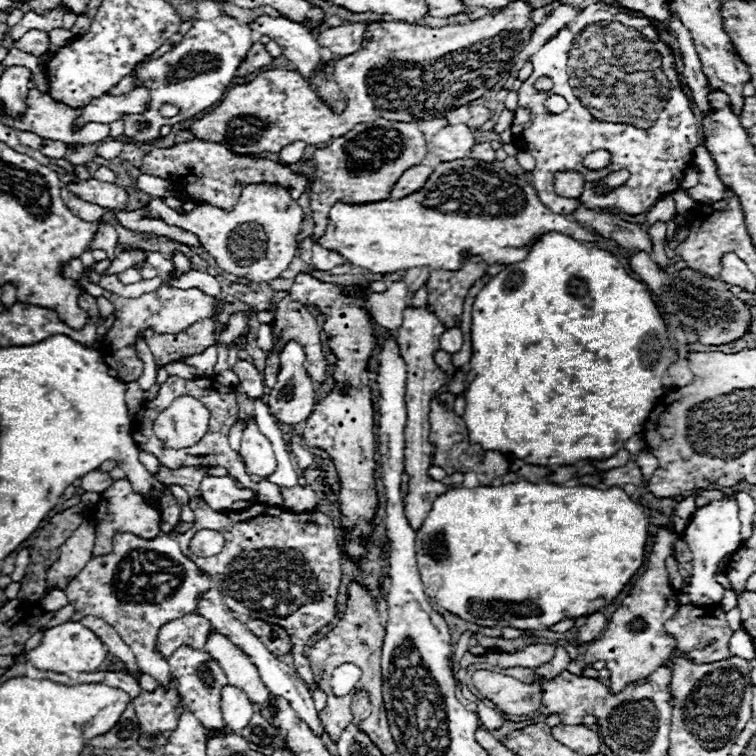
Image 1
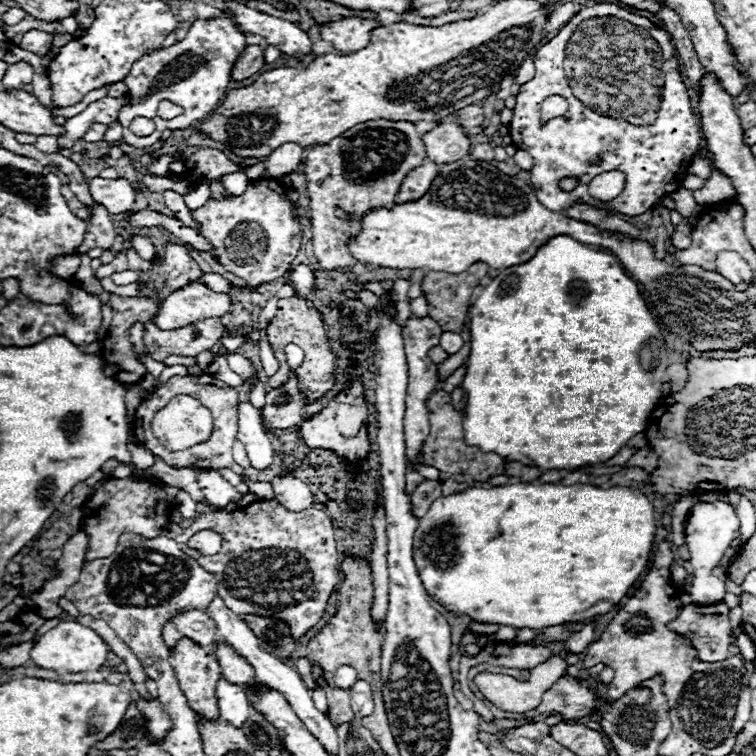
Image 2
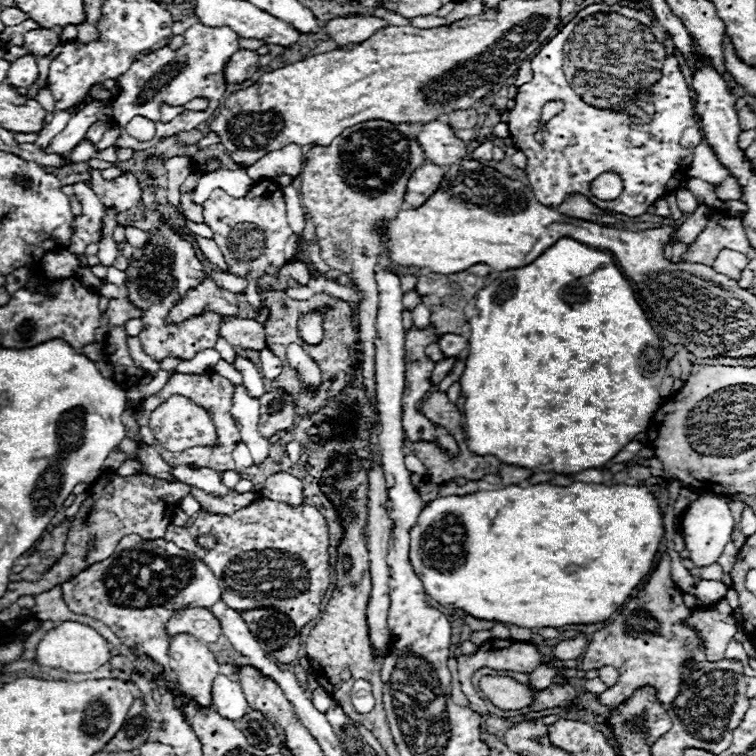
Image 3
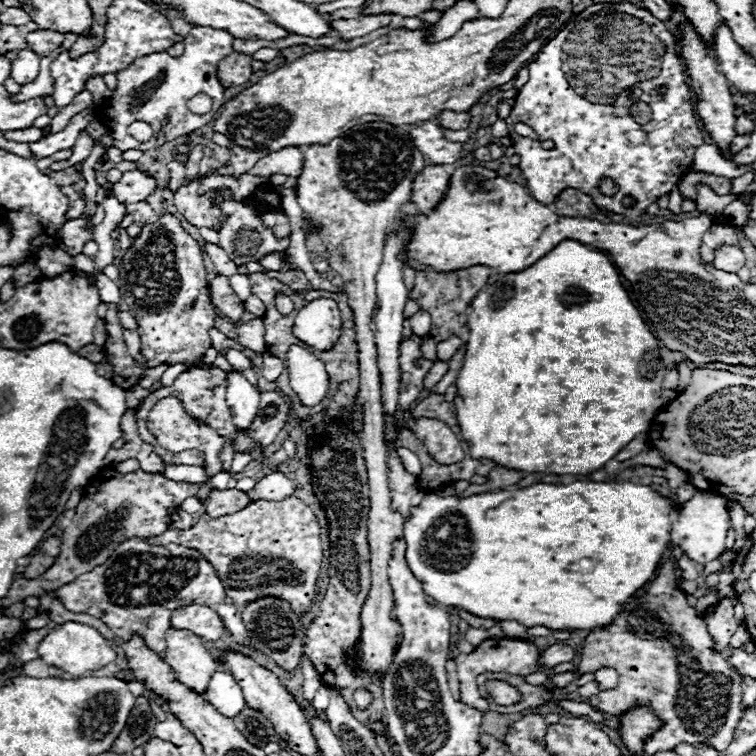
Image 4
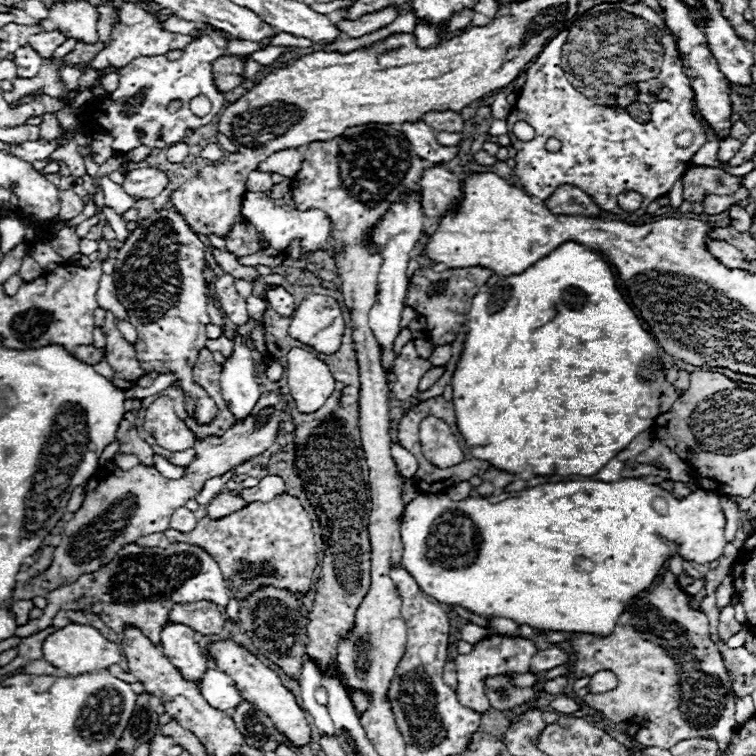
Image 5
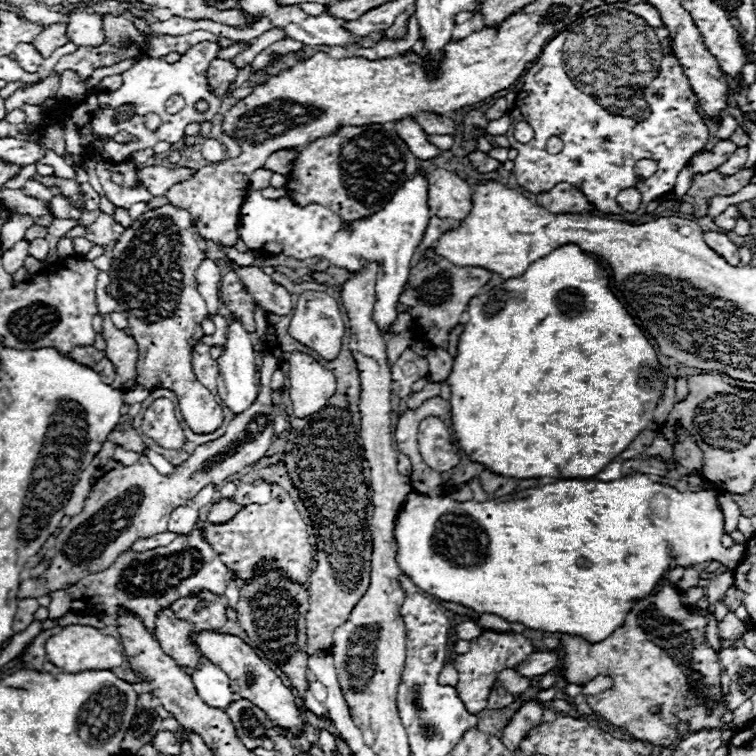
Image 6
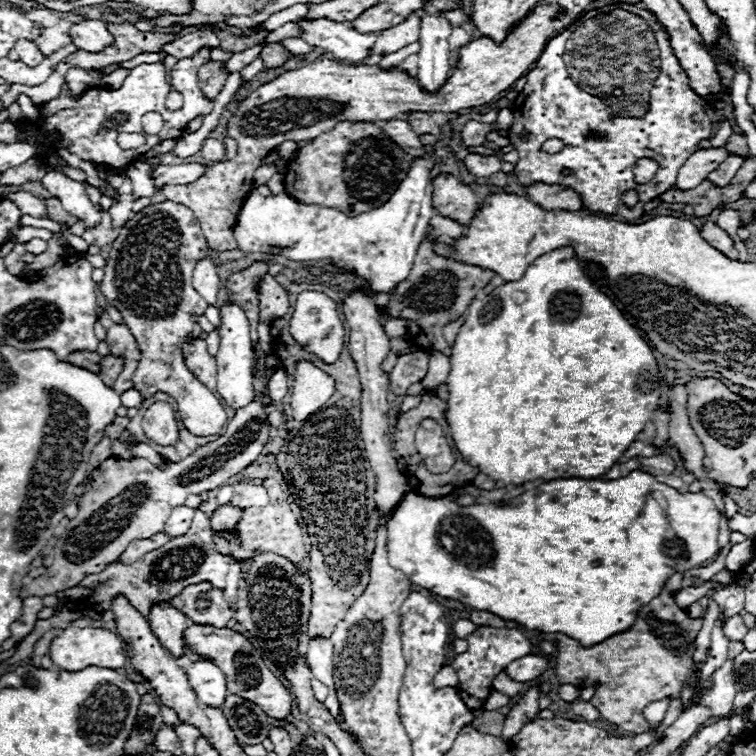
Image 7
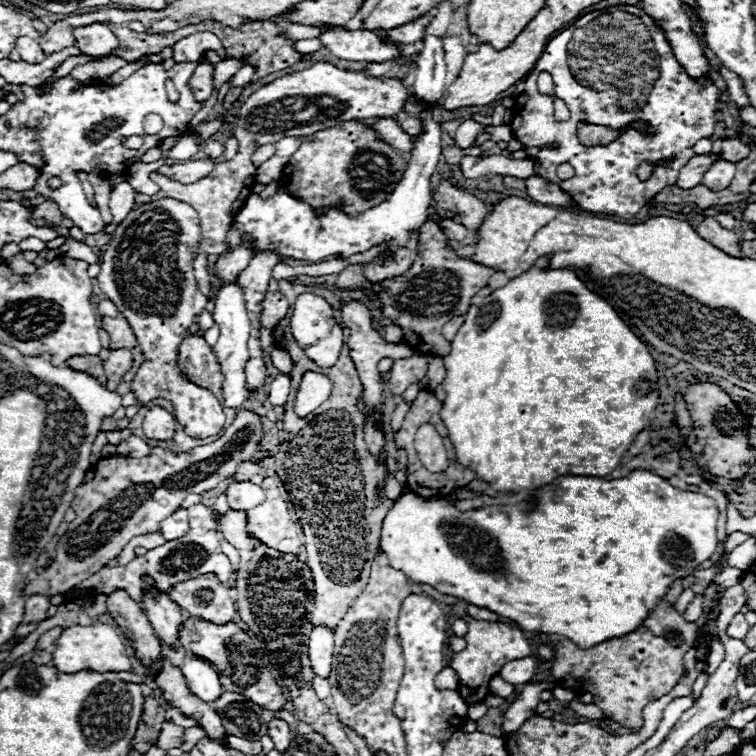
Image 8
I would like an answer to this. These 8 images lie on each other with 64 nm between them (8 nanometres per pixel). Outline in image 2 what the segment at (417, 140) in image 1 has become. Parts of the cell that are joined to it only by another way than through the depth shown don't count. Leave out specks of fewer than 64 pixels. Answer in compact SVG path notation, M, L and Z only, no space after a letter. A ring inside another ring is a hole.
M372 120L366 124L358 124L346 134L334 138L330 144L314 146L304 162L304 174L306 174L306 192L308 192L308 208L312 218L312 244L314 244L314 256L318 264L324 270L336 270L336 268L352 268L358 264L358 260L348 250L348 240L356 238L362 230L362 218L372 208L390 208L396 204L396 194L402 186L402 180L406 174L418 166L422 166L426 158L426 148L422 144L420 134L416 132L416 126L412 122L392 122L392 120ZM336 210L344 210L350 218L342 220L336 216Z

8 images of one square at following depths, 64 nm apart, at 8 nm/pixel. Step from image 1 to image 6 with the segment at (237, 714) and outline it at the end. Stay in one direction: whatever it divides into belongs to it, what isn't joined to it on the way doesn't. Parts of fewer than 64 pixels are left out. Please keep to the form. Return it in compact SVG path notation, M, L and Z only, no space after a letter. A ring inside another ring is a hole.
M202 662L192 674L190 674L194 688L198 690L198 696L208 706L224 708L234 700L234 692L230 690L230 678L212 662Z

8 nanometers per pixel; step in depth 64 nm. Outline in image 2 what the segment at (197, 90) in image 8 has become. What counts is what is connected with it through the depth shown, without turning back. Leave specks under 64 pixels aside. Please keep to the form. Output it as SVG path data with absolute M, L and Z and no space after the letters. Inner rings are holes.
M246 46L246 50L238 56L238 62L234 64L234 70L230 72L232 80L244 80L256 74L264 66L262 50L260 46Z

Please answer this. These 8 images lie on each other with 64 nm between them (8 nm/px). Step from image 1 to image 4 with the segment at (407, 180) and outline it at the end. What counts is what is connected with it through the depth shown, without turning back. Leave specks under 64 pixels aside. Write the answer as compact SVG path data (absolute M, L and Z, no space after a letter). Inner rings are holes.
M426 166L414 180L412 202L422 214L430 214L448 192L450 174L442 166Z

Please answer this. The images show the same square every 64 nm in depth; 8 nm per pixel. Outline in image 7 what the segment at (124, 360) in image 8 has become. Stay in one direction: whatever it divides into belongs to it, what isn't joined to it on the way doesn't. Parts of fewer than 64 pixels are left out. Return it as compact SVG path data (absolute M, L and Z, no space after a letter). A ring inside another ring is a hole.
M104 356L100 362L100 378L106 382L106 386L114 386L118 374L124 368L124 358L122 356Z

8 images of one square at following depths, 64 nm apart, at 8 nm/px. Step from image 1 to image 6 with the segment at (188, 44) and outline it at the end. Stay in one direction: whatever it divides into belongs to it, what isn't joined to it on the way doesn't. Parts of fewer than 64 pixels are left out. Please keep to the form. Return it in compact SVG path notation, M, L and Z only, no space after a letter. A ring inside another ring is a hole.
M200 42L196 46L192 46L178 62L168 64L164 62L164 58L152 58L152 60L140 60L136 62L130 70L126 70L122 74L122 86L116 92L92 92L88 94L82 102L76 104L58 104L54 110L46 112L46 116L50 120L64 120L64 118L72 118L78 136L80 136L80 146L82 146L82 156L86 154L94 154L96 152L96 142L104 142L104 150L102 150L102 158L114 164L126 162L132 152L136 150L144 150L144 148L152 148L158 140L166 140L170 144L176 144L178 140L182 140L182 132L186 128L186 124L190 122L204 122L204 120L212 120L214 114L218 112L222 98L214 96L208 86L206 86L206 68L210 66L210 62L216 58L216 54L220 52L220 46L214 42ZM172 94L180 94L186 100L184 110L180 110L178 114L168 114L164 110L164 102L172 96ZM198 100L206 100L208 102L208 110L206 112L198 112L196 110L196 102ZM146 112L154 112L162 118L162 126L158 132L150 132L146 130L146 126L142 124L142 116ZM126 130L128 134L138 136L140 140L136 144L118 144L114 142L114 136Z

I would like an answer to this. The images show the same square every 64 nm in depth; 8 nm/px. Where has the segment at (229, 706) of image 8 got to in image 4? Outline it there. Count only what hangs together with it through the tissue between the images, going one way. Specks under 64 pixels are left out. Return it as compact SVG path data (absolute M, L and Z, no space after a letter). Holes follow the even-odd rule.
M248 706L242 708L240 714L234 716L234 724L238 726L238 730L242 730L246 740L258 748L264 748L268 742L278 740L278 734L274 732L272 722L254 708L248 708Z

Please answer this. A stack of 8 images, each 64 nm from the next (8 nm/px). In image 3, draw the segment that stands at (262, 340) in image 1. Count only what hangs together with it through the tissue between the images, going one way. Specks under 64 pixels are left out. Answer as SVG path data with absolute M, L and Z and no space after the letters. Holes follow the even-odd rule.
M264 348L260 352L260 368L262 368L262 376L266 380L274 380L282 372L282 362L274 354L270 354L268 348Z

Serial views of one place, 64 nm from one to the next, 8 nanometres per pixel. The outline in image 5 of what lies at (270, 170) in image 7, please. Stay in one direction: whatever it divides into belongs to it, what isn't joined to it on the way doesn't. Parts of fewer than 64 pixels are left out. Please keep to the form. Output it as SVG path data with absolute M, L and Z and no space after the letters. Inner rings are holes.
M254 170L248 176L248 182L246 182L246 192L266 192L272 188L272 178L270 174L266 172L260 172L260 170Z

